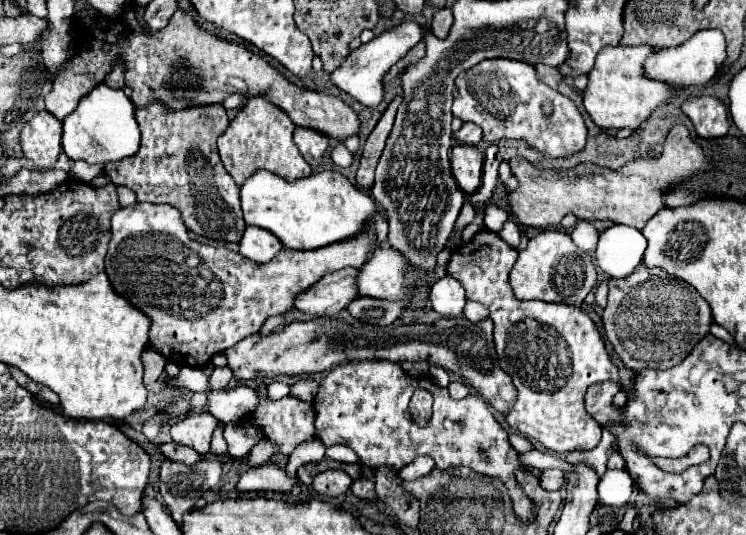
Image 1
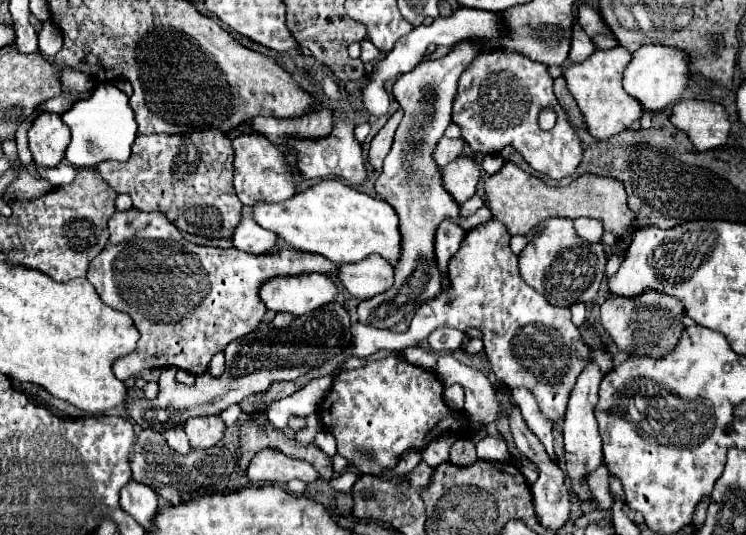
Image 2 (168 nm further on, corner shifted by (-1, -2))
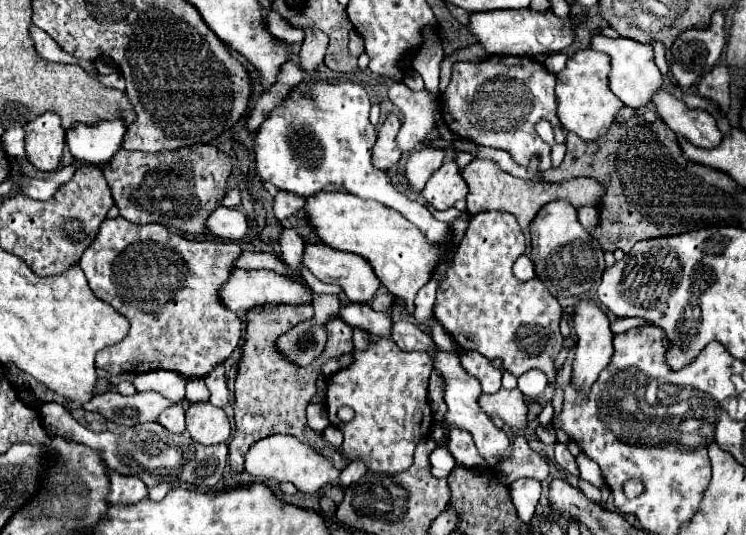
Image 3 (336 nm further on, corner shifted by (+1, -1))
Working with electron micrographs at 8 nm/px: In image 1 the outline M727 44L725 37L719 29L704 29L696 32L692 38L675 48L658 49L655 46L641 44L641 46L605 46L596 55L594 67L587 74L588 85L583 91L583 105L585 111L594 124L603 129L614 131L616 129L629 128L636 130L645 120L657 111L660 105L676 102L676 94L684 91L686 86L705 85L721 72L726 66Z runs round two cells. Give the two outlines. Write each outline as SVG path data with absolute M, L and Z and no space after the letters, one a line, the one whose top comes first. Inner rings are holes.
M704 29L675 48L659 49L657 53L650 55L644 62L643 70L647 78L662 81L684 91L686 86L695 86L694 89L698 89L699 86L713 81L726 66L726 61L727 44L721 30Z
M648 44L605 46L600 49L594 67L590 74L587 74L587 88L582 93L585 111L596 126L610 131L623 128L634 131L657 111L660 105L676 102L677 98L674 96L680 94L679 89L662 81L647 78L644 73L644 62L658 50Z

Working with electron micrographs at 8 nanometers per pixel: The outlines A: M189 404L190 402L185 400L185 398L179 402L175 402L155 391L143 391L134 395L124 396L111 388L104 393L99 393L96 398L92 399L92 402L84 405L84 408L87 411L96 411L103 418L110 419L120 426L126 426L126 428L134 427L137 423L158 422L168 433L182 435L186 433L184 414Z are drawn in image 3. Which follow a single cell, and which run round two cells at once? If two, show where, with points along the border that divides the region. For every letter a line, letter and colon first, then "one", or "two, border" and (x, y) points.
A: two, border (185, 407), (183, 405), (169, 406), (160, 413), (158, 421)

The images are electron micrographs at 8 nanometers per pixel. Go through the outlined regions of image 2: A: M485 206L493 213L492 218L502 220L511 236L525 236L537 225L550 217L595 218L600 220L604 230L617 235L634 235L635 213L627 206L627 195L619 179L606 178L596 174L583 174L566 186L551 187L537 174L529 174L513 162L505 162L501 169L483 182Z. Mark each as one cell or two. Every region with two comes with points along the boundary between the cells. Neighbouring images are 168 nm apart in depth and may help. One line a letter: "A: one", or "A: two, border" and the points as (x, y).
A: one

